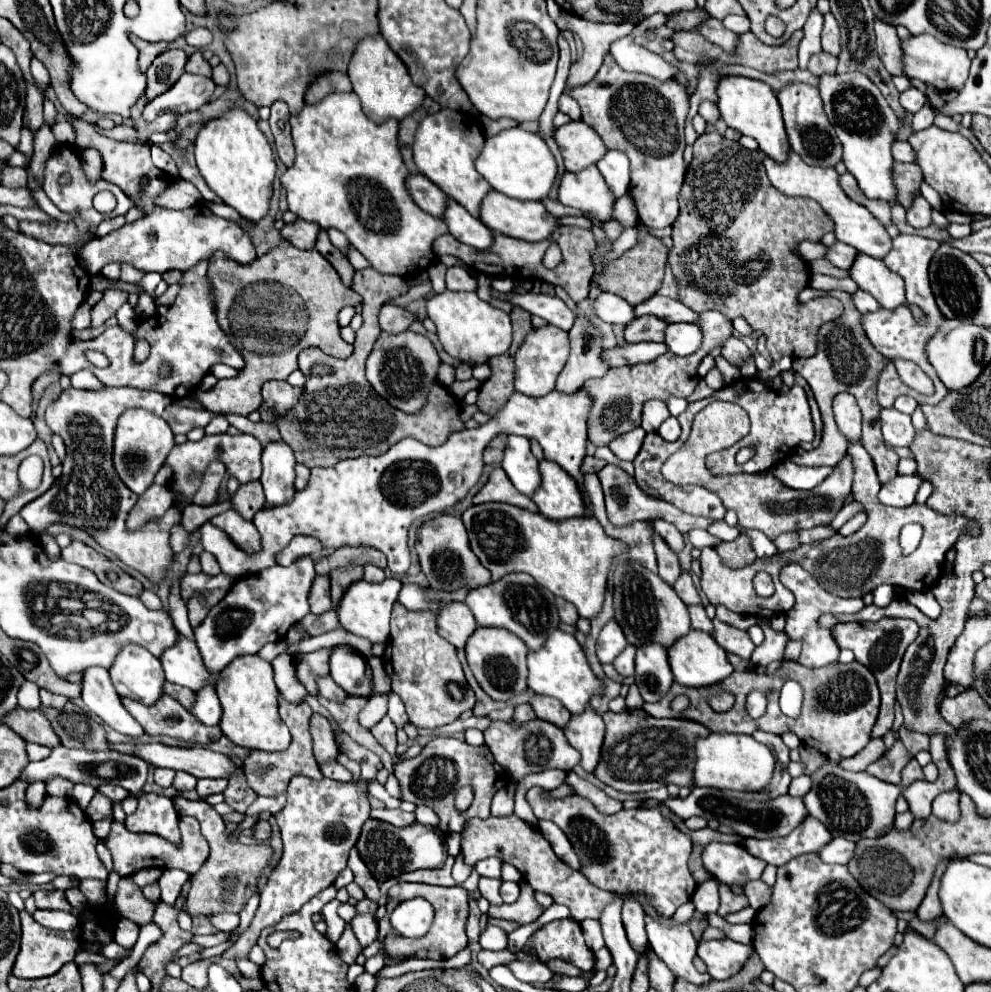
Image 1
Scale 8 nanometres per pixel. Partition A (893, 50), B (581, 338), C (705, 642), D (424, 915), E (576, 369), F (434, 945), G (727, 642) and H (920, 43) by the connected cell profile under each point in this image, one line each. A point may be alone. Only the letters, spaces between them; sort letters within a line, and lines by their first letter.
A
B E
C
D
F
G
H

